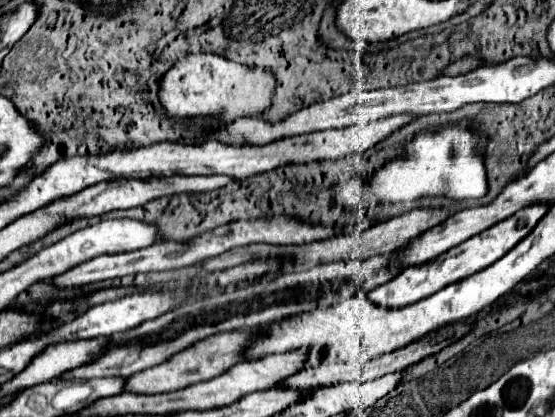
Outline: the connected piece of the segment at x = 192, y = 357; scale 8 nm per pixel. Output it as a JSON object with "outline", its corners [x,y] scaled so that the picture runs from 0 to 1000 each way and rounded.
{"outline":[[[427,791],[427,796],[398,796],[380,811],[369,811],[369,815],[355,820],[355,830],[348,825],[344,835],[315,849],[308,863],[232,902],[229,940],[247,940],[247,945],[312,940],[312,935],[326,935],[344,921],[359,921],[359,916],[380,911],[387,902],[398,902],[405,887],[413,887],[427,868],[438,868],[434,839],[441,839],[441,830],[449,830],[449,820],[456,820],[456,811],[463,811],[463,806],[467,806],[463,791]]]}

